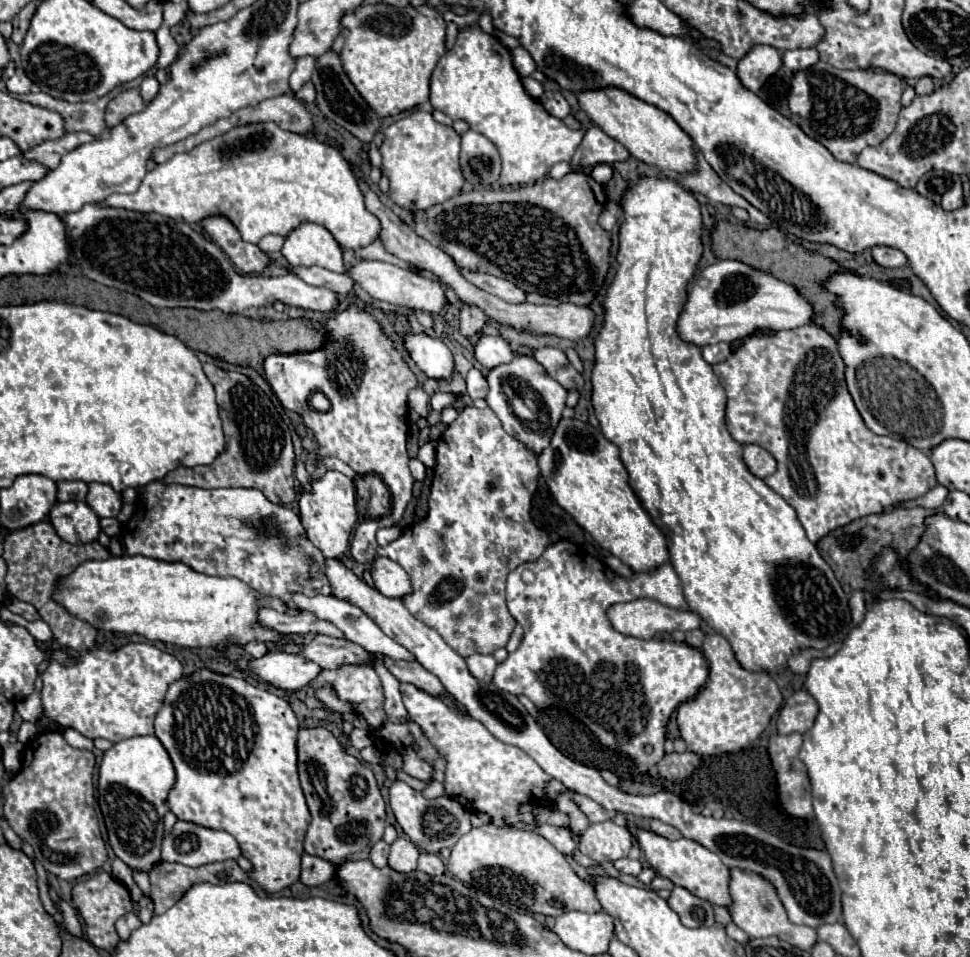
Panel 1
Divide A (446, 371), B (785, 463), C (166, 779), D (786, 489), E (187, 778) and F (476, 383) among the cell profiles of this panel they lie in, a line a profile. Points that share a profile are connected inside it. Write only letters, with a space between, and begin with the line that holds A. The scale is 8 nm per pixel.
A
B D
C
E
F

